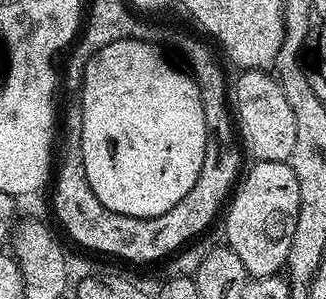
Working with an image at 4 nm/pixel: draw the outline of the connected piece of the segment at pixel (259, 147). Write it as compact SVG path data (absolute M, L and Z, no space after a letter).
M245 69L239 74L236 85L234 81L234 117L238 122L238 137L243 148L252 156L253 162L288 161L294 151L295 124L294 110L286 99L285 92L271 72L262 69Z

